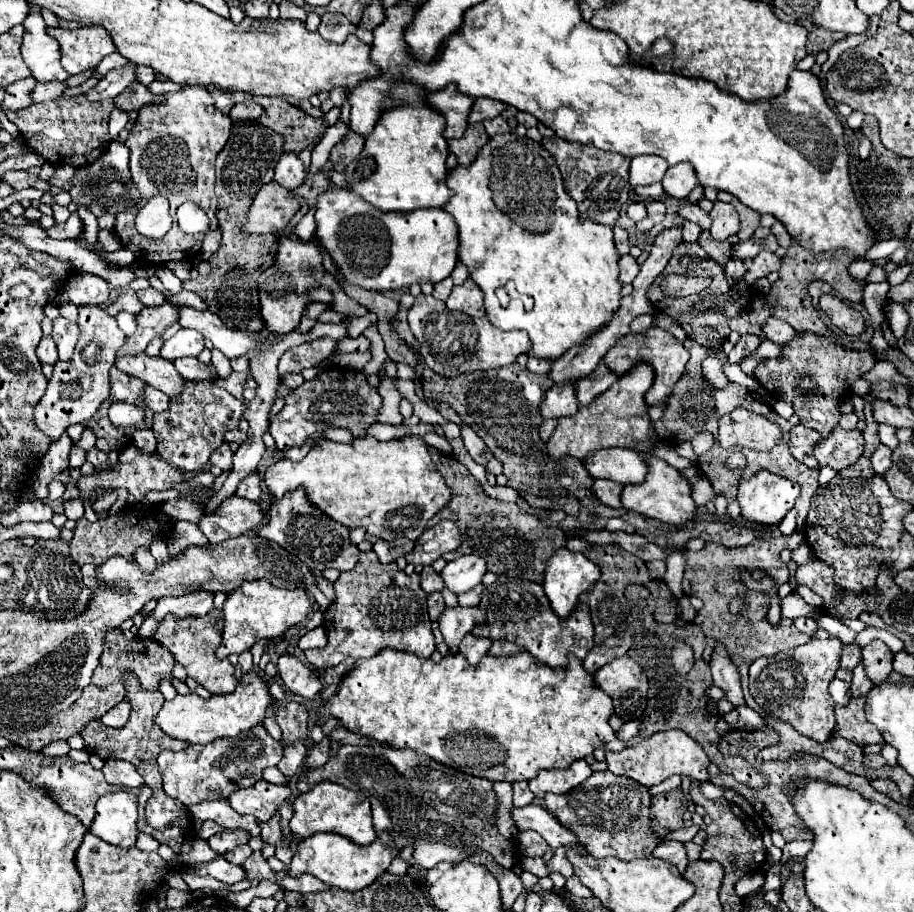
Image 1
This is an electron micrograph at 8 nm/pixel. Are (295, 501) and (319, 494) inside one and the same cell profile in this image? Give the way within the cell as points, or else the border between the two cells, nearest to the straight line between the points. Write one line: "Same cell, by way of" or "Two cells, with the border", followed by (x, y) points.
Two cells, with the border (272, 499), (280, 499), (287, 493), (303, 489), (306, 493), (306, 498), (310, 499), (311, 505), (318, 507), (322, 514), (333, 519)

